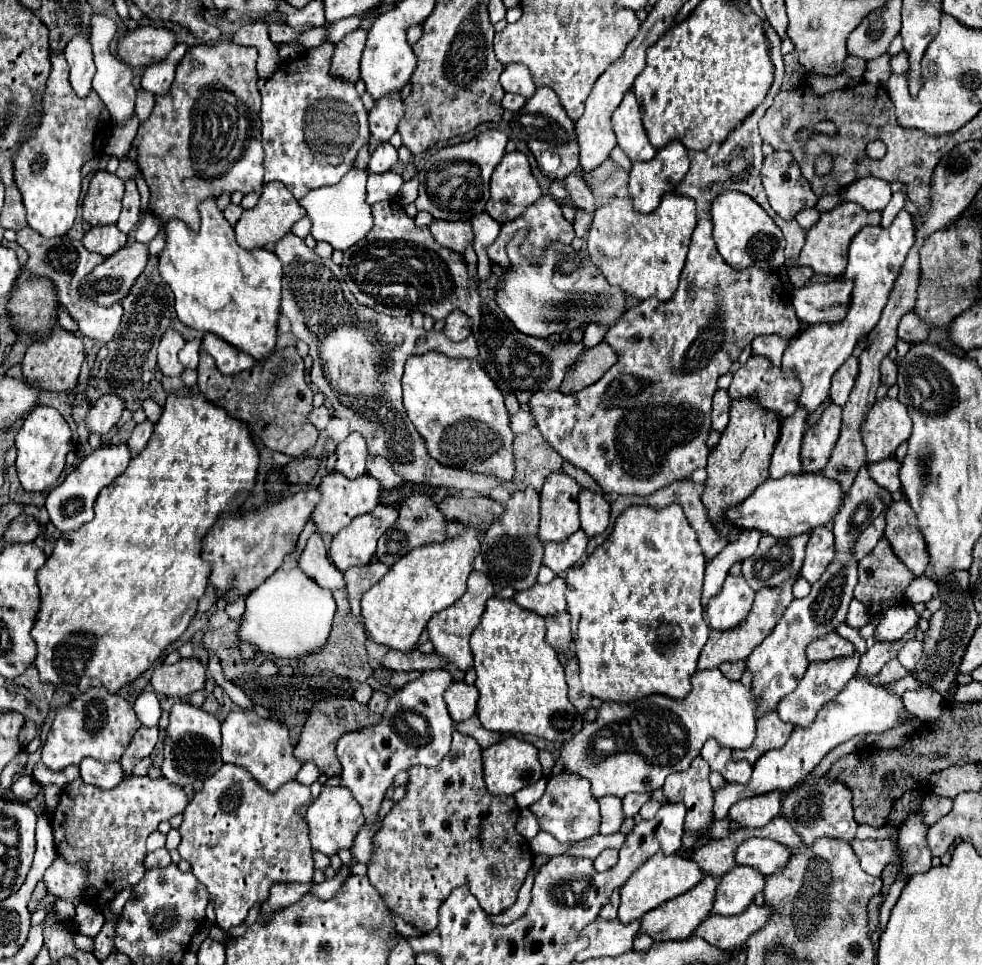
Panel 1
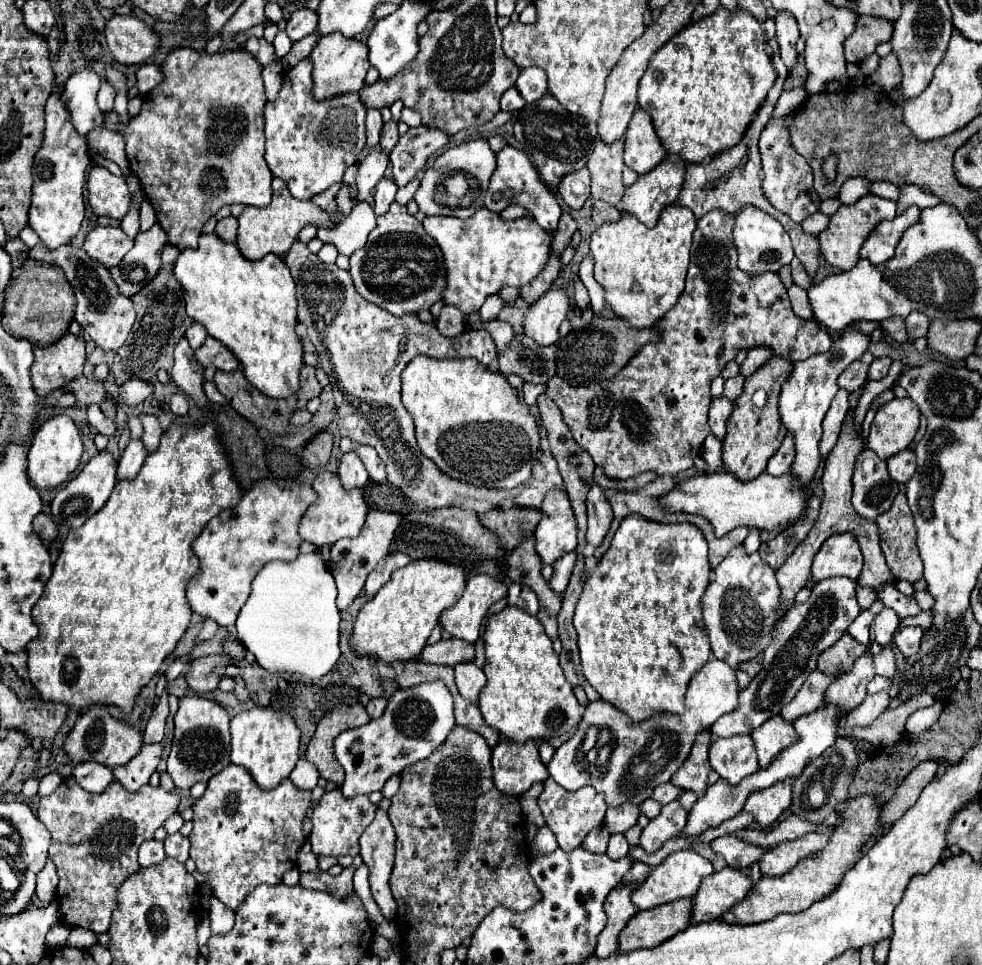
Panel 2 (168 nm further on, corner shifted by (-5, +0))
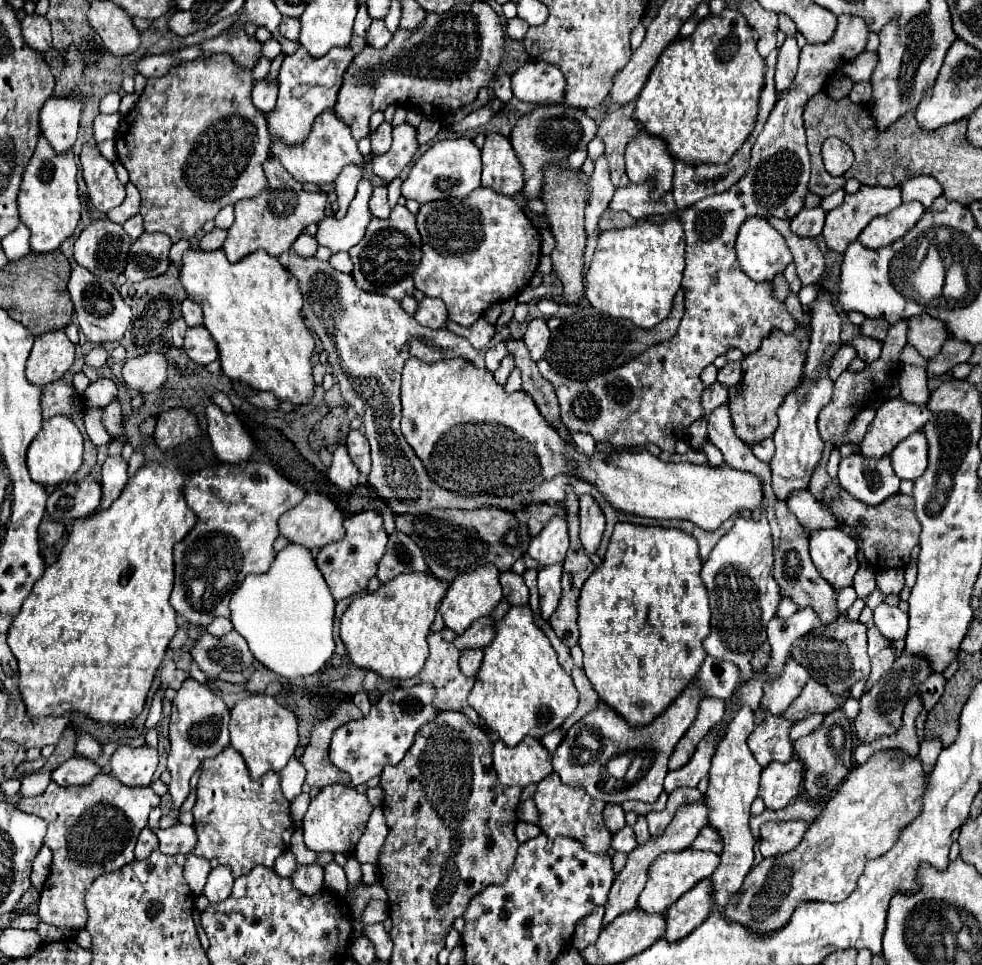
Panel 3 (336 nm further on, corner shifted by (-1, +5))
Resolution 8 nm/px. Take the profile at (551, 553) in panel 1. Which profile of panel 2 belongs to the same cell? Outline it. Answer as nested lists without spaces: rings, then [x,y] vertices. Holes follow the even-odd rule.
[[[575,551],[563,555],[559,561],[553,563],[553,569],[555,571],[553,571],[553,577],[549,581],[551,591],[555,591],[555,593],[563,593],[565,591],[565,587],[569,583],[569,577],[571,577],[573,565],[575,565]]]

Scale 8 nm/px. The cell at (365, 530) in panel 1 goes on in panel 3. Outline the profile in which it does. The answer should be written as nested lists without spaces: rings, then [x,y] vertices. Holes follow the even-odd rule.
[[[375,510],[357,512],[345,518],[345,536],[335,544],[327,544],[317,554],[317,566],[335,600],[359,594],[367,588],[367,582],[377,572],[377,562],[385,552],[387,532],[383,528],[383,516]]]

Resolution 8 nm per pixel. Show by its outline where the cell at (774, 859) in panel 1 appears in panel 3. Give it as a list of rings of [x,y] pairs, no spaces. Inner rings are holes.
[[[709,826],[709,828],[703,828],[703,832],[699,832],[699,836],[695,838],[695,842],[693,842],[691,848],[711,850],[711,852],[719,854],[719,852],[723,850],[723,842],[719,840],[719,832],[715,832],[715,830]]]

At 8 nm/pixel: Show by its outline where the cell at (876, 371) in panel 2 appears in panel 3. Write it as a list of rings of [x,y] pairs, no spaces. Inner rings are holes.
[[[863,336],[863,338],[853,340],[851,344],[855,346],[857,354],[861,356],[861,360],[863,360],[865,364],[871,364],[871,362],[875,362],[875,360],[881,356],[881,342],[875,340],[875,338]]]

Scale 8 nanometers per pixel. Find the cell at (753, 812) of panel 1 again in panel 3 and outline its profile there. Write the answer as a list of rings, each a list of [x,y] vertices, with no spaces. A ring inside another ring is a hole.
[[[797,758],[781,764],[771,762],[761,772],[761,788],[759,798],[763,798],[767,810],[785,808],[793,798],[797,798],[801,788],[803,768]]]

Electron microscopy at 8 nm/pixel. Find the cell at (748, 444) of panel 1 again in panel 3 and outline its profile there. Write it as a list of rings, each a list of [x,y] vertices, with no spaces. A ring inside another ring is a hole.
[[[795,330],[793,334],[773,332],[761,344],[761,348],[743,360],[743,378],[741,382],[729,390],[729,410],[735,434],[747,444],[755,444],[755,440],[771,438],[777,428],[777,408],[781,400],[801,382],[803,364],[809,348],[809,332]]]

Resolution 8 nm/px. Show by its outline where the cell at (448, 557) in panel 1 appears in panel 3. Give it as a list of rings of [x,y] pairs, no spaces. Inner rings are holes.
[[[407,572],[381,584],[379,590],[355,598],[341,618],[341,640],[351,660],[389,680],[413,678],[425,664],[429,646],[427,634],[433,616],[447,594],[449,584],[429,572]]]

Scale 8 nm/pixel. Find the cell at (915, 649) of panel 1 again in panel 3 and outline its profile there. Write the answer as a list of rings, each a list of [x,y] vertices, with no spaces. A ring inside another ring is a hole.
[[[879,604],[873,610],[873,620],[875,620],[875,626],[879,628],[879,632],[887,640],[891,640],[891,642],[905,640],[907,628],[909,628],[907,612],[901,612],[899,608],[891,608],[887,604]]]

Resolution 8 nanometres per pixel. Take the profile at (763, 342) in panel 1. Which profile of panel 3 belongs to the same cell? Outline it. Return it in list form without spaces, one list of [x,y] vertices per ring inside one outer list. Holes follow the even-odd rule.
[[[741,360],[737,362],[727,362],[721,370],[719,370],[719,376],[717,380],[725,386],[735,386],[739,380],[741,380]]]

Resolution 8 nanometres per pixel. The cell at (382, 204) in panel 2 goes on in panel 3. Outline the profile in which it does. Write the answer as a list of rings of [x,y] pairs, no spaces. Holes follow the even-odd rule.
[[[375,186],[371,200],[369,200],[369,210],[375,218],[387,218],[389,216],[389,204],[387,204],[387,186]]]

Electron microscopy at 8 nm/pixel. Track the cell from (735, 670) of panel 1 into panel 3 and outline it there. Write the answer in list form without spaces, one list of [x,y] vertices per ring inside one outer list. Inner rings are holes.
[[[765,642],[765,644],[755,652],[755,656],[753,656],[753,660],[751,660],[753,670],[765,668],[765,666],[767,666],[767,662],[769,662],[769,654],[771,654],[771,648],[769,648],[769,644]]]

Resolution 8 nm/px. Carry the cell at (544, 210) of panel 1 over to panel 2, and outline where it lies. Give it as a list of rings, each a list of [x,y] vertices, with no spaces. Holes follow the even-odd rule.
[[[485,207],[477,209],[475,215],[469,219],[457,219],[457,217],[447,217],[447,215],[433,215],[423,219],[425,231],[437,241],[443,261],[445,261],[445,289],[443,289],[443,301],[447,305],[455,305],[461,309],[461,313],[475,313],[483,305],[483,301],[489,295],[499,295],[499,291],[509,285],[509,287],[523,287],[531,279],[539,275],[539,271],[545,267],[551,251],[551,241],[553,235],[547,233],[545,229],[539,229],[535,219],[515,219],[515,221],[501,221],[499,213],[493,213]]]

